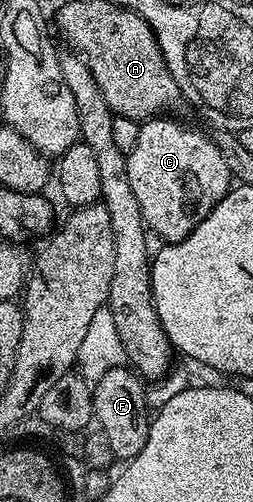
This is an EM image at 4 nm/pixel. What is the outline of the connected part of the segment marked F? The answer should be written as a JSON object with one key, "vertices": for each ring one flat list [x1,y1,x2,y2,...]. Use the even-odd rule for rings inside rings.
{"vertices":[[120,367,113,371,105,371,101,379,94,382,95,394,94,420,99,421,98,428,109,439,109,447,113,447,113,455,120,462,126,463,135,457,145,447,149,439,149,404,148,390,144,378,131,367],[148,411,148,413,147,413]]}

